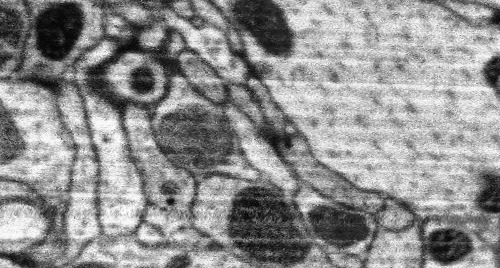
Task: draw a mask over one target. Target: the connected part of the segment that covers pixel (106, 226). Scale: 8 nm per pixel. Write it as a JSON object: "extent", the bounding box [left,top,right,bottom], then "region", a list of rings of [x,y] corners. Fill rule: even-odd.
{"extent":[68,35,148,240],"region":[[[104,35],[92,49],[86,49],[80,55],[80,59],[72,65],[68,76],[69,80],[77,85],[83,99],[86,122],[88,122],[90,138],[96,150],[96,160],[99,163],[98,221],[101,225],[101,233],[110,240],[134,234],[138,230],[138,225],[142,223],[144,211],[148,206],[148,199],[144,195],[142,173],[134,165],[130,149],[128,149],[128,139],[126,139],[126,131],[122,125],[122,107],[96,89],[96,71],[110,60],[115,59],[120,51],[122,51],[120,43]]]}

